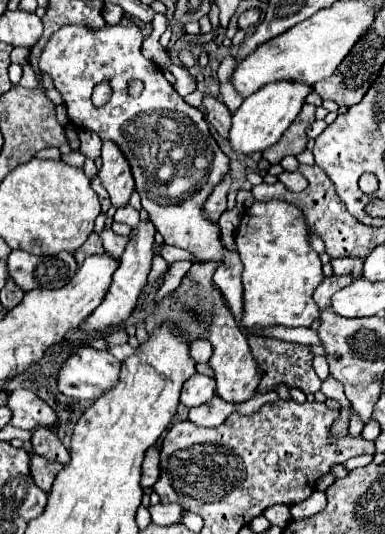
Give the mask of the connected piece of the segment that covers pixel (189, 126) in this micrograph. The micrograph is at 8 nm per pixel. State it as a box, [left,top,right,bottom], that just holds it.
[38,16,240,318]

